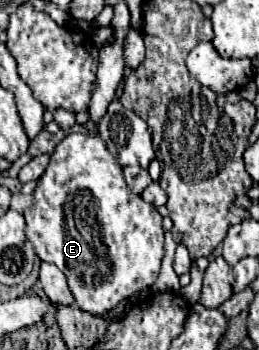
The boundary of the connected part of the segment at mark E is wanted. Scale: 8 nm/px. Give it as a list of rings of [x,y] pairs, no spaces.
[[[70,134],[58,144],[46,174],[40,178],[38,188],[32,194],[32,204],[24,210],[24,218],[26,238],[34,244],[40,260],[56,264],[66,274],[76,304],[90,314],[104,314],[112,310],[118,302],[150,288],[158,278],[164,256],[162,216],[156,206],[150,206],[140,196],[130,194],[122,178],[122,168],[114,162],[114,158],[110,158],[110,152],[102,146],[102,140],[96,134]]]

